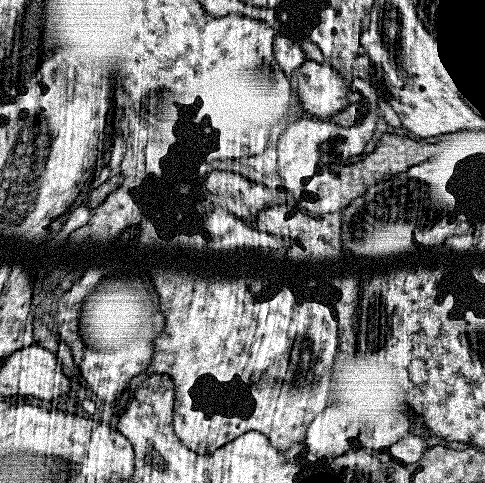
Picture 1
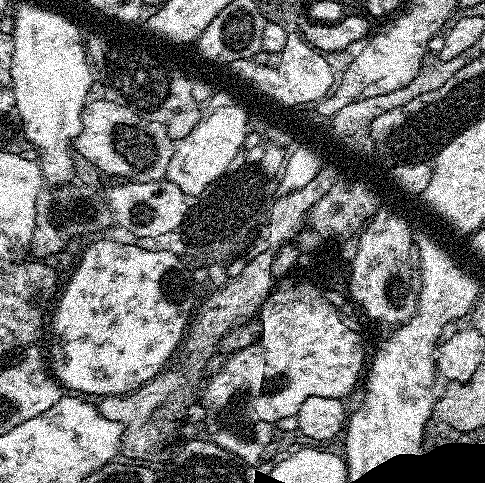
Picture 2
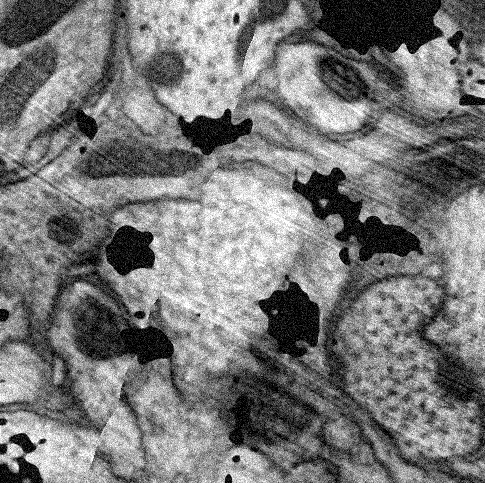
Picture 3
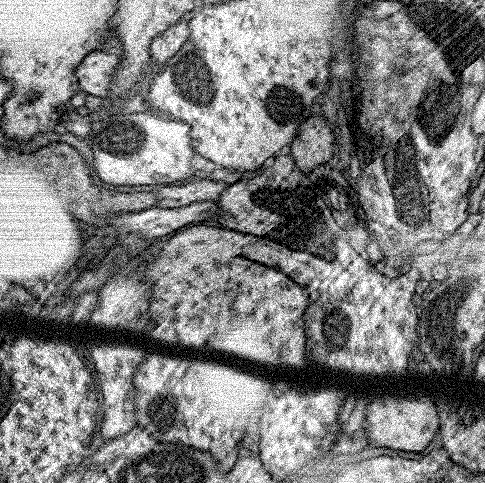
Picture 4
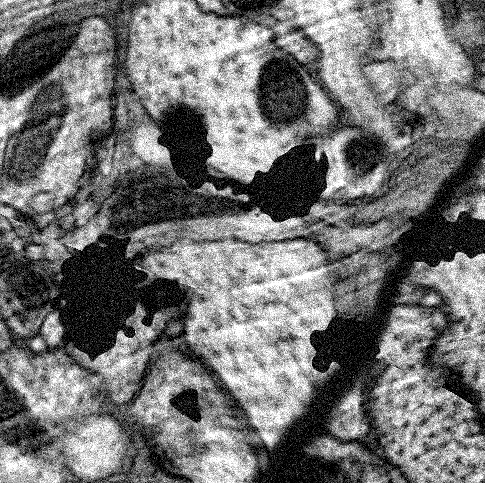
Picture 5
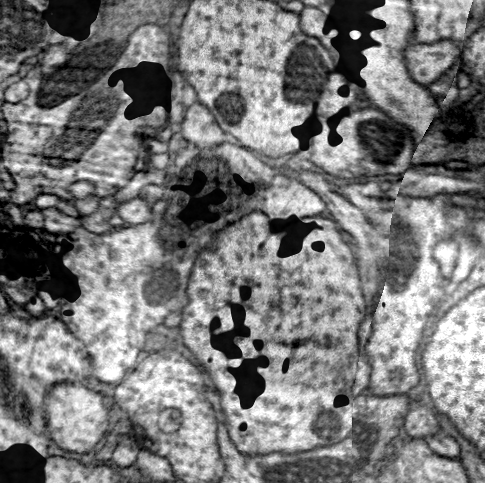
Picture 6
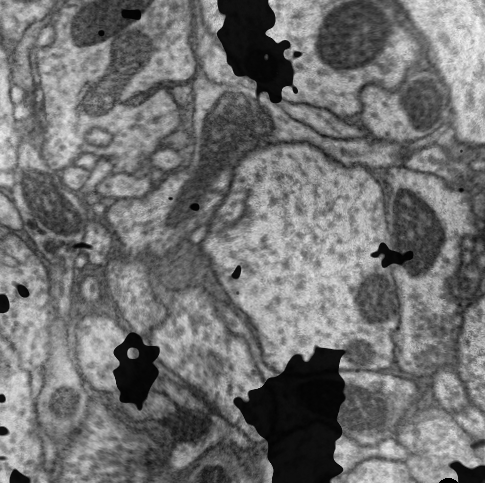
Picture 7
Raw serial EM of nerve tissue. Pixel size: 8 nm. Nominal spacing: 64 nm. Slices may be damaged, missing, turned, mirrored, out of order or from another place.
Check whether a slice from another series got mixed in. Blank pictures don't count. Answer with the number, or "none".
2

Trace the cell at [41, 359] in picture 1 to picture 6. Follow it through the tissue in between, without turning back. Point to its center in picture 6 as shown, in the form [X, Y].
[77, 420]

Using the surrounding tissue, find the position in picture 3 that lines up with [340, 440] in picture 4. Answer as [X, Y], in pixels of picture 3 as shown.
[58, 395]

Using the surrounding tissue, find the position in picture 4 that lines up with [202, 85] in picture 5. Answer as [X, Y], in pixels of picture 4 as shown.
[254, 70]

